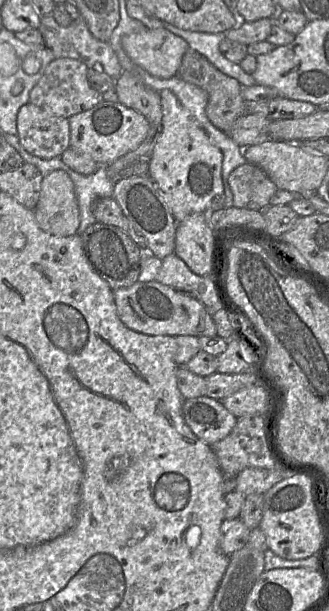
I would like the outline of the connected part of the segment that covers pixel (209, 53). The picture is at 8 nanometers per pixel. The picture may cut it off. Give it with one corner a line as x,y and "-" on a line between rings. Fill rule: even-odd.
163,24
163,28
183,38
189,48
199,52
219,71
236,79
242,87
256,84
252,75
245,73
239,64
226,59
220,52
219,45
225,38
224,33
204,33
177,28
172,24

